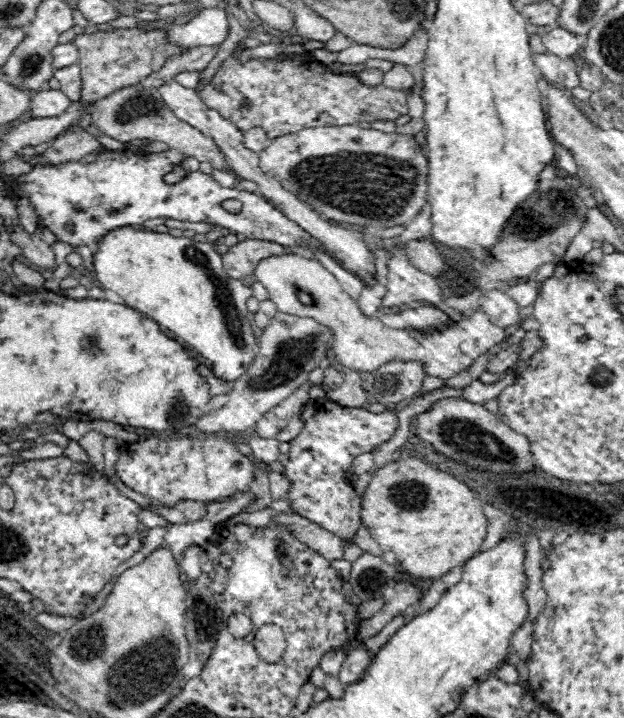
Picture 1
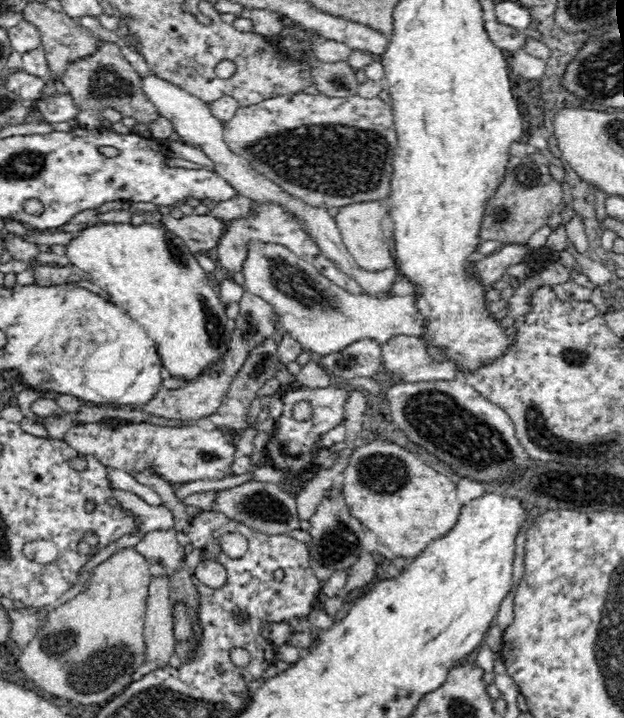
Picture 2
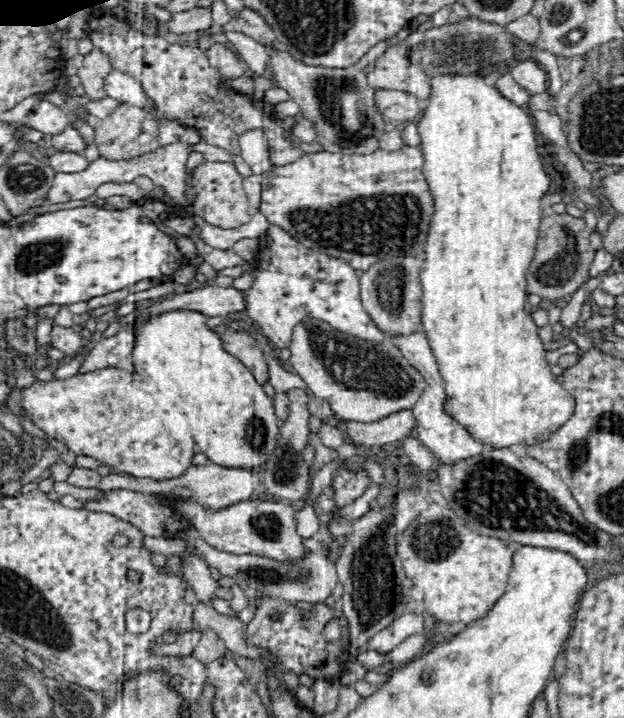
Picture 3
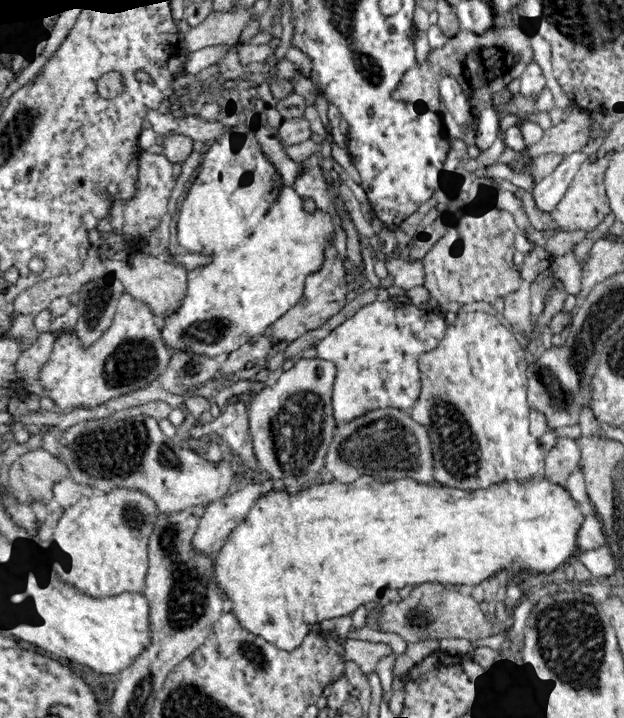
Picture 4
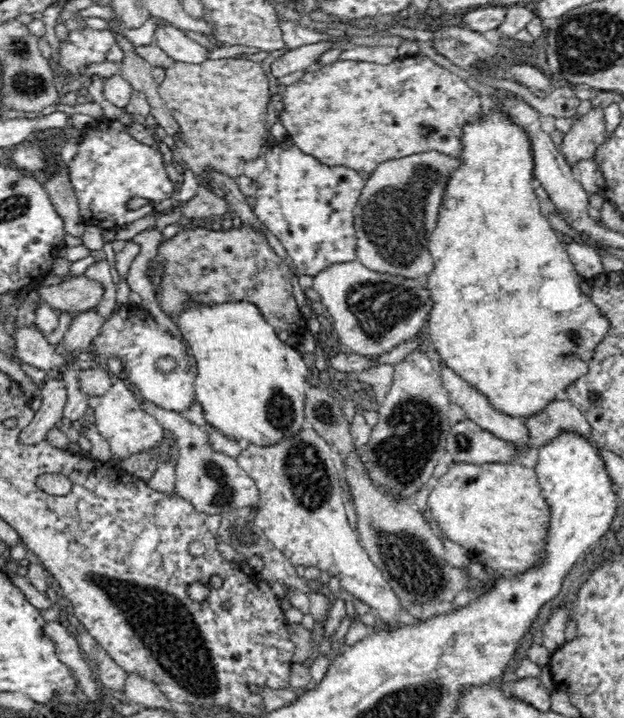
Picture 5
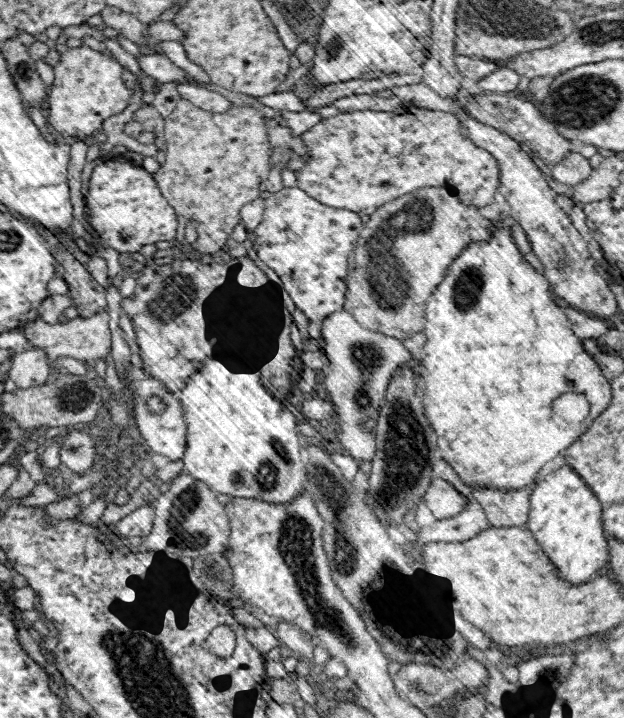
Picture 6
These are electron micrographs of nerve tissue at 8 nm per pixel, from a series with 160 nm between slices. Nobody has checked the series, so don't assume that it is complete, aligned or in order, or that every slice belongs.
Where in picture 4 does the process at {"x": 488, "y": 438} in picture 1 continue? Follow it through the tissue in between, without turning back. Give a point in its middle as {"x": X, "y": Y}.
{"x": 184, "y": 604}

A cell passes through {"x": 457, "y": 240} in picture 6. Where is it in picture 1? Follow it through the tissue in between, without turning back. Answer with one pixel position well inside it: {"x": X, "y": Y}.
{"x": 405, "y": 284}

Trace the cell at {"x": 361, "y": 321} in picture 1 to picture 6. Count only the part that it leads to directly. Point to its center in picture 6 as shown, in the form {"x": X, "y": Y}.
{"x": 362, "y": 362}

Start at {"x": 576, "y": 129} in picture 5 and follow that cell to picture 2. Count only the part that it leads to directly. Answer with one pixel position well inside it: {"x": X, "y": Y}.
{"x": 529, "y": 193}

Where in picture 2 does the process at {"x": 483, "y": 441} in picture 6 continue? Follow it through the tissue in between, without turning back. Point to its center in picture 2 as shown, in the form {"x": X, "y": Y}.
{"x": 453, "y": 106}

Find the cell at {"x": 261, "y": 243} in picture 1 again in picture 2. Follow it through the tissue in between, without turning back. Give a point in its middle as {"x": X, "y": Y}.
{"x": 198, "y": 233}

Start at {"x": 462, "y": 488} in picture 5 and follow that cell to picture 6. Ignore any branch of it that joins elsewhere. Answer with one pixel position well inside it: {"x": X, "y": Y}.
{"x": 500, "y": 580}

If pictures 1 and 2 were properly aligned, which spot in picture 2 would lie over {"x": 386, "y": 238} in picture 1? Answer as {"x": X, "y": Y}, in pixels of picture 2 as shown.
{"x": 349, "y": 210}

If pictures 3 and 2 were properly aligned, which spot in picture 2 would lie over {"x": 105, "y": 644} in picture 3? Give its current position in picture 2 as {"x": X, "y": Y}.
{"x": 59, "y": 571}

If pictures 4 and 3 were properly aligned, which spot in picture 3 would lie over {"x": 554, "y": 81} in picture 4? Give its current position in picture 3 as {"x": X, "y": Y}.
{"x": 41, "y": 95}

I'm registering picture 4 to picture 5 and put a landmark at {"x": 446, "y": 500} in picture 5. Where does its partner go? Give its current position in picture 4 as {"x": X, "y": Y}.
{"x": 100, "y": 515}

